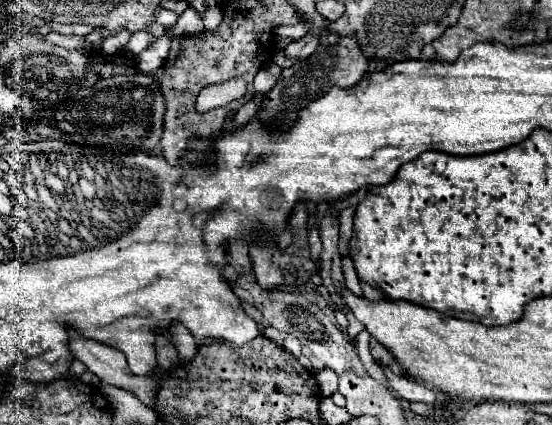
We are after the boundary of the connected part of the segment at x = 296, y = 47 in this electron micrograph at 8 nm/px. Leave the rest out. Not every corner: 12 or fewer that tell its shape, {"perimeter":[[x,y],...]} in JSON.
{"perimeter":[[306,35],[284,49],[286,57],[310,57],[320,45],[318,37]]}

